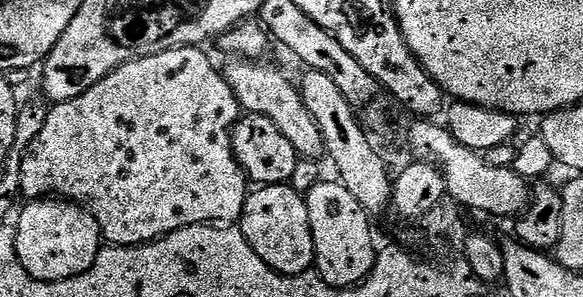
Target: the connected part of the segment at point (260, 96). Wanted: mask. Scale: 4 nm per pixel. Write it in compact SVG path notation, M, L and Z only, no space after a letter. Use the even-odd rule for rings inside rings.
M232 58L227 63L222 68L224 80L230 90L234 90L234 98L241 109L245 113L257 112L270 118L270 122L274 122L274 126L278 126L278 130L286 134L286 139L290 141L290 146L294 146L297 157L319 161L325 155L322 130L318 130L318 122L312 117L310 110L306 110L299 87L293 81L291 84L278 69L271 68L265 62Z

